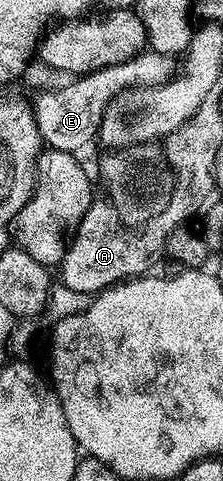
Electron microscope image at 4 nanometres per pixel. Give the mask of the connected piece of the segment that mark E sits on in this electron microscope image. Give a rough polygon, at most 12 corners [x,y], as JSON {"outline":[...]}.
{"outline":[[144,50],[32,103],[44,143],[80,153],[128,88],[157,86],[175,56]]}

